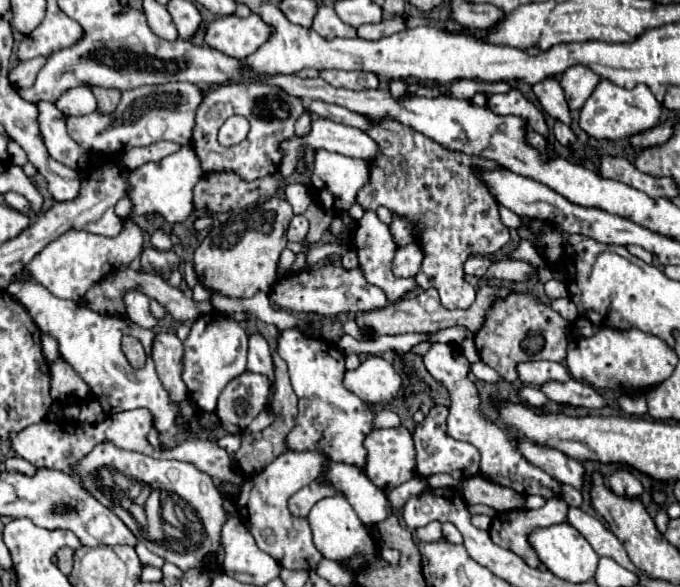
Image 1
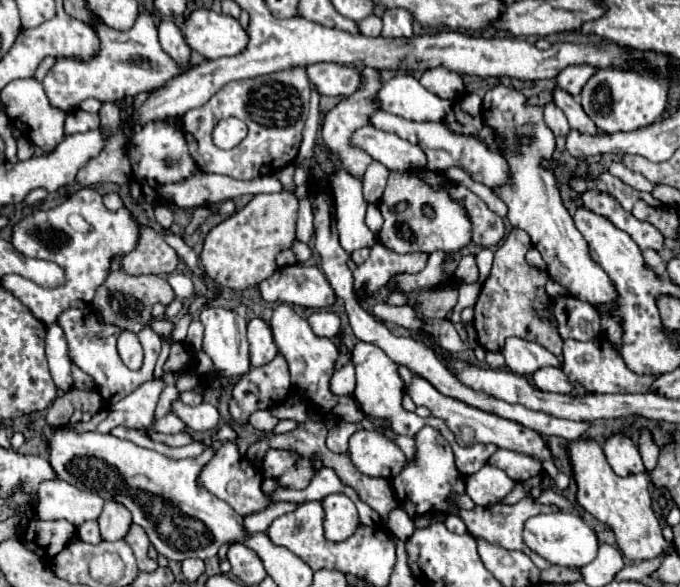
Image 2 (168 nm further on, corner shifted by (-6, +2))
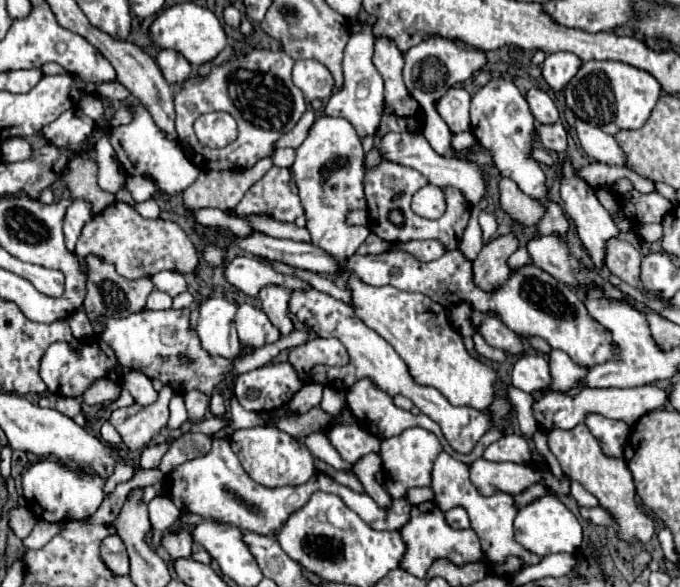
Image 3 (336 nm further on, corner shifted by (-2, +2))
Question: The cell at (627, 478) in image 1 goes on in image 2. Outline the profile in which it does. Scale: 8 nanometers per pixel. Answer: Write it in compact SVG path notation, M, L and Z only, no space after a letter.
M622 434L608 438L604 442L604 454L606 454L608 464L618 476L630 476L630 474L644 472L642 458L640 458L636 444Z

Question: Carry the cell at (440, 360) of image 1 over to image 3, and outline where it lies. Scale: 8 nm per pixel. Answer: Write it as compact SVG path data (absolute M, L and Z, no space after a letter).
M506 434L498 442L490 444L484 450L484 460L490 462L530 462L530 444L526 438L516 434Z

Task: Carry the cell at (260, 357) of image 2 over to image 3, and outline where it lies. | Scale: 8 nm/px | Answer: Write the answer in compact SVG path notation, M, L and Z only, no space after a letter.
M240 304L234 322L240 342L252 348L262 348L280 338L280 332L278 328L274 328L270 318L252 304Z

